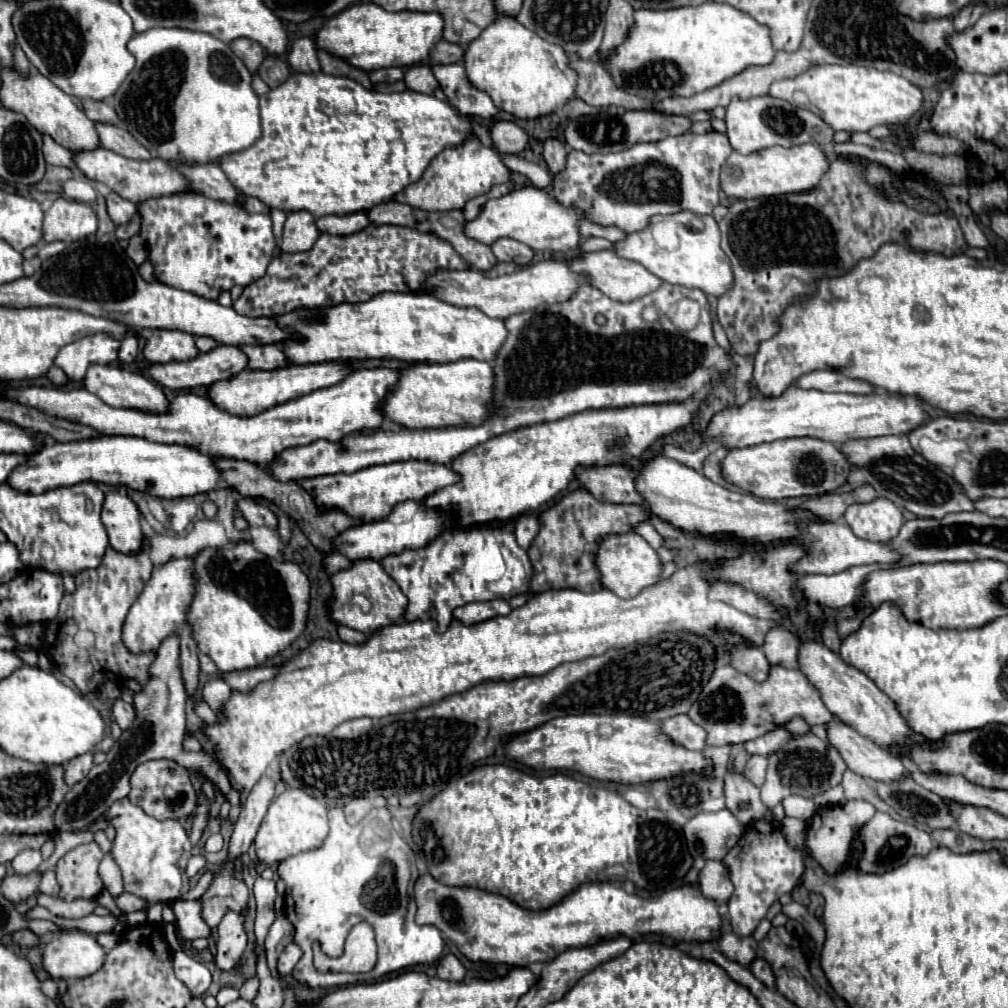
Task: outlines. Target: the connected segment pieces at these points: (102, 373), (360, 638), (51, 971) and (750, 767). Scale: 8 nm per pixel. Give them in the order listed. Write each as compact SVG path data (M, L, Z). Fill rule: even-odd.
M89 365L87 375L83 379L85 389L89 389L89 393L95 393L99 399L103 399L107 405L113 407L125 407L125 409L149 409L153 413L161 413L167 409L167 399L161 391L161 387L157 383L153 383L151 379L145 379L143 375L131 373L123 367L115 367L115 365Z
M343 625L337 629L337 633L339 633L339 639L341 639L341 641L351 643L351 645L363 643L363 641L367 639L365 633L361 633L361 631L357 631L357 629L351 629L351 627L343 627Z
M65 931L59 933L55 939L43 945L41 953L41 967L53 979L81 979L93 975L101 969L105 961L105 949L95 941L95 935L83 931Z
M753 755L753 757L747 761L747 771L745 771L743 775L745 775L751 783L755 783L755 785L763 785L763 783L765 783L765 771L767 771L767 759Z

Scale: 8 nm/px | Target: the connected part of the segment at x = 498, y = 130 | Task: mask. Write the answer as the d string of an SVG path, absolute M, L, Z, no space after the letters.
M495 121L491 137L501 153L519 153L527 147L527 133L511 121Z

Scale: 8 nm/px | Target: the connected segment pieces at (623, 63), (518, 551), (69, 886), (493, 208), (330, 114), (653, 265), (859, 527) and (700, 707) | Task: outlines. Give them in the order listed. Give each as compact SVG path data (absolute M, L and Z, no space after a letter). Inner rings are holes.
M705 1L695 7L635 9L633 25L619 47L599 57L613 83L637 97L663 101L665 97L691 97L741 73L749 65L767 65L775 57L769 29L743 11Z
M509 525L509 529L447 529L445 533L441 533L441 537L437 537L437 541L425 545L425 549L407 549L405 553L397 553L397 557L383 557L383 569L395 579L395 583L409 599L405 621L433 619L437 623L437 631L445 633L445 629L453 621L453 609L475 601L495 599L495 595L487 591L489 581L497 579L491 575L491 571L495 569L491 565L493 559L489 557L489 553L499 553L501 545L509 547L523 561L527 583L517 593L529 593L533 567L527 551L517 545L515 525Z
M95 841L79 845L71 849L65 857L61 857L55 867L57 881L61 885L59 897L65 901L73 901L77 897L97 897L103 889L101 879L97 875L101 859L103 851Z
M523 187L523 189L515 189L513 193L507 193L505 197L489 199L481 207L477 219L465 221L465 233L469 233L469 237L485 245L491 245L499 237L511 237L537 251L545 251L545 249L569 251L579 247L579 231L575 225L579 217L583 217L579 209L571 209L557 203L555 197L549 195L545 189Z
M291 73L285 83L271 89L269 93L261 95L259 109L261 109L261 115L263 115L263 137L243 151L229 153L229 155L221 157L219 167L229 177L229 181L233 181L233 185L237 185L237 189L241 189L241 193L257 197L259 201L263 201L271 209L281 209L281 211L287 211L287 213L309 211L315 219L323 217L323 215L349 215L349 213L355 213L355 211L369 211L373 205L393 199L395 193L405 189L409 183L415 183L423 175L425 167L431 163L431 159L437 153L441 153L445 147L455 147L455 145L463 143L463 139L467 139L471 135L471 117L459 117L451 105L439 101L433 95L421 95L421 93L415 93L415 91L377 93L377 91L369 91L369 89L361 87L353 79L325 75L325 73Z
M681 211L673 215L651 217L645 229L627 233L625 239L615 241L613 253L645 265L645 269L649 269L649 273L655 277L661 277L661 281L683 287L697 287L703 293L715 297L725 293L733 281L729 259L719 247L719 227L711 215L699 217L691 211Z
M885 497L871 503L851 505L845 511L845 521L851 531L867 541L889 541L897 537L903 525L903 513Z
M719 665L715 669L713 677L703 687L699 699L691 705L687 715L691 721L697 721L697 725L701 725L707 731L707 745L717 745L717 747L719 745L737 745L737 743L745 743L749 739L757 739L777 727L787 725L795 717L805 719L809 725L825 725L833 719L833 713L829 713L829 709L823 705L817 689L809 685L807 677L799 669L771 667L769 677L763 683L759 683L759 681L753 681L745 673L737 673L737 669L733 669L731 665Z

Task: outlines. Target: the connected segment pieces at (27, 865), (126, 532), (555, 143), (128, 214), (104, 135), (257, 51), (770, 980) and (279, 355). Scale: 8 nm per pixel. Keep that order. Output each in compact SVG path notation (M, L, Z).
M25 849L25 851L21 851L13 861L11 861L11 865L13 865L13 869L15 871L23 871L23 869L37 869L39 865L41 865L41 853L39 851L33 851L33 849Z
M119 491L107 493L101 521L109 533L109 543L119 553L137 553L143 543L137 505Z
M559 139L545 141L543 157L545 157L545 163L547 163L551 175L557 175L557 173L561 173L561 169L565 169L567 155L569 155L569 151L567 151L563 141L559 141Z
M109 193L107 195L107 211L109 211L111 219L115 221L115 225L123 225L123 223L129 223L137 215L137 205L119 197L117 193Z
M95 123L95 127L97 127L99 141L103 147L107 147L107 149L123 155L123 157L129 157L129 159L137 159L137 161L149 161L151 159L151 153L143 145L139 145L129 135L129 131L115 127L115 125L105 125L105 123Z
M239 37L239 39L231 41L231 49L233 49L233 53L237 53L237 57L241 57L241 61L247 65L247 69L251 73L257 73L257 67L263 61L263 47L257 41Z
M755 959L755 961L751 963L751 973L753 973L761 983L765 983L767 989L775 989L775 975L773 975L773 971L771 971L771 967L769 967L767 961Z
M267 343L267 345L241 345L239 349L249 359L247 369L253 369L253 371L255 369L271 371L271 369L287 365L287 359L285 359L281 347L275 345L275 343Z

